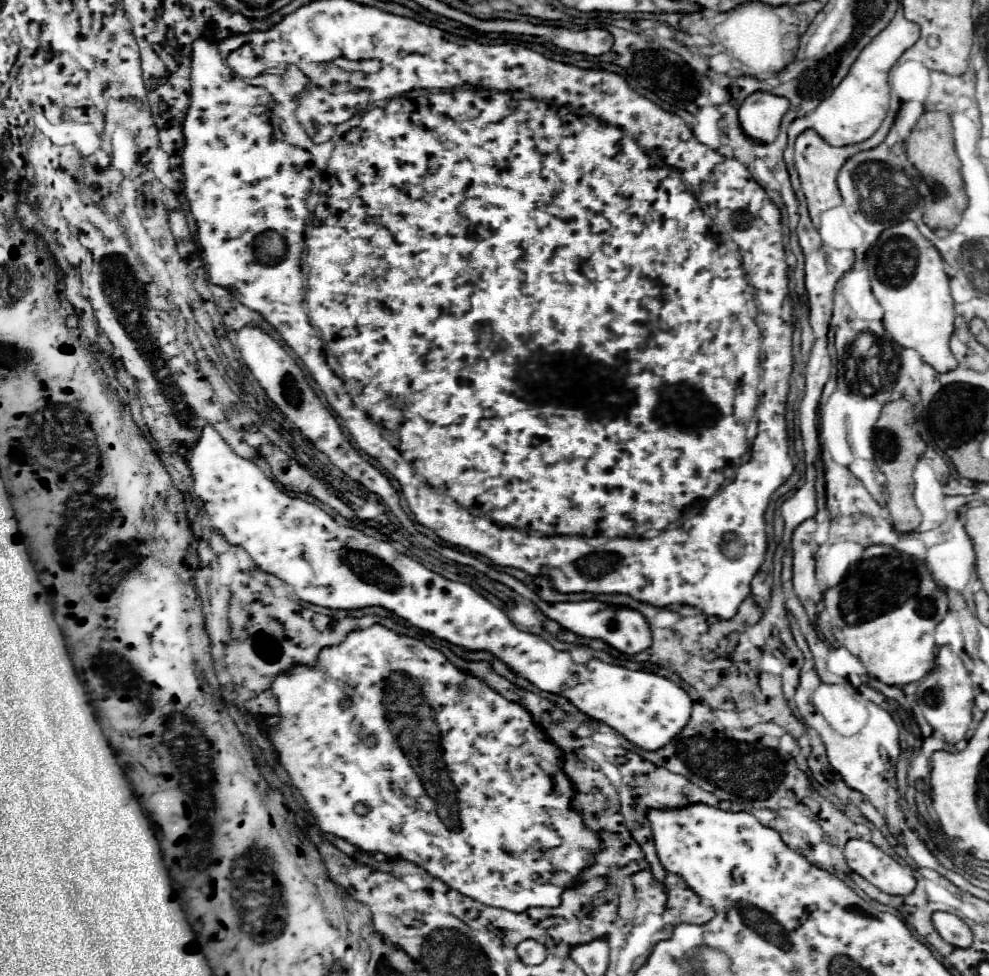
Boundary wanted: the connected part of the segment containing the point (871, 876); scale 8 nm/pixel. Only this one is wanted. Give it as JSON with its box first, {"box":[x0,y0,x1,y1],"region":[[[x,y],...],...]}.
{"box":[845,840,915,896],"region":[[[849,840],[845,844],[845,860],[853,872],[861,874],[865,880],[887,894],[905,896],[911,894],[915,888],[911,868],[901,866],[895,858],[881,852],[867,840]]]}

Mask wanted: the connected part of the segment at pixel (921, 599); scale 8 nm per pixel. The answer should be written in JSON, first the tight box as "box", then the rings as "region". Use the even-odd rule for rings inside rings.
{"box":[823,546,947,686],"region":[[[869,546],[869,548],[865,548],[863,558],[849,568],[849,572],[845,574],[845,578],[843,578],[835,588],[829,588],[829,590],[825,592],[823,602],[825,602],[825,610],[827,610],[829,616],[831,616],[833,636],[837,638],[837,642],[839,642],[841,646],[845,646],[851,654],[855,654],[855,656],[863,662],[863,666],[867,668],[867,674],[869,674],[869,676],[873,676],[873,678],[881,680],[883,684],[889,684],[889,686],[905,686],[905,684],[909,684],[909,682],[919,682],[919,680],[923,680],[923,676],[927,676],[927,672],[931,672],[931,668],[935,666],[935,640],[933,640],[933,632],[935,632],[937,624],[939,624],[939,622],[945,618],[945,614],[947,614],[947,594],[933,582],[931,572],[927,570],[927,566],[925,566],[923,562],[919,562],[919,560],[907,556],[907,554],[901,554],[901,552],[897,552],[895,548],[891,548],[891,546]]]}

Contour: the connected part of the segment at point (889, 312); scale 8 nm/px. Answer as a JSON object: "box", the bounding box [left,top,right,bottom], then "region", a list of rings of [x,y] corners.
{"box":[869,220,957,372],"region":[[[911,220],[887,228],[871,248],[869,276],[873,294],[885,308],[885,330],[903,348],[913,348],[937,372],[957,368],[951,356],[949,338],[953,334],[953,298],[949,276],[939,250],[919,232]]]}

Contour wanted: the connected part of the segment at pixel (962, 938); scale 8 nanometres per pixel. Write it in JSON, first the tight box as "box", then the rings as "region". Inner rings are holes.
{"box":[933,912,973,948],"region":[[[935,912],[933,926],[941,934],[941,938],[957,948],[969,948],[973,944],[971,928],[955,914],[949,912]]]}

